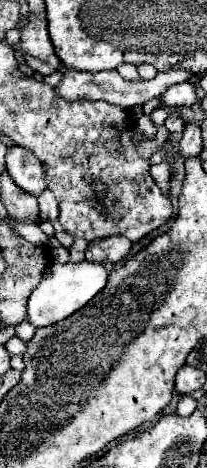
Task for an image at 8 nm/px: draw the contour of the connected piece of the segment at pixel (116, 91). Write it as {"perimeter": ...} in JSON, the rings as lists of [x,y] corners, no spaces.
{"perimeter":[[[171,68],[165,72],[157,72],[155,78],[151,80],[135,80],[135,82],[127,82],[119,76],[117,70],[103,70],[103,72],[81,72],[81,70],[65,70],[63,72],[63,80],[59,86],[55,86],[55,90],[65,96],[67,100],[79,100],[79,98],[89,98],[89,100],[107,100],[111,104],[119,104],[121,108],[131,110],[137,104],[145,104],[147,100],[161,96],[171,84],[179,84],[179,82],[187,82],[191,78],[191,74],[185,68]]]}

